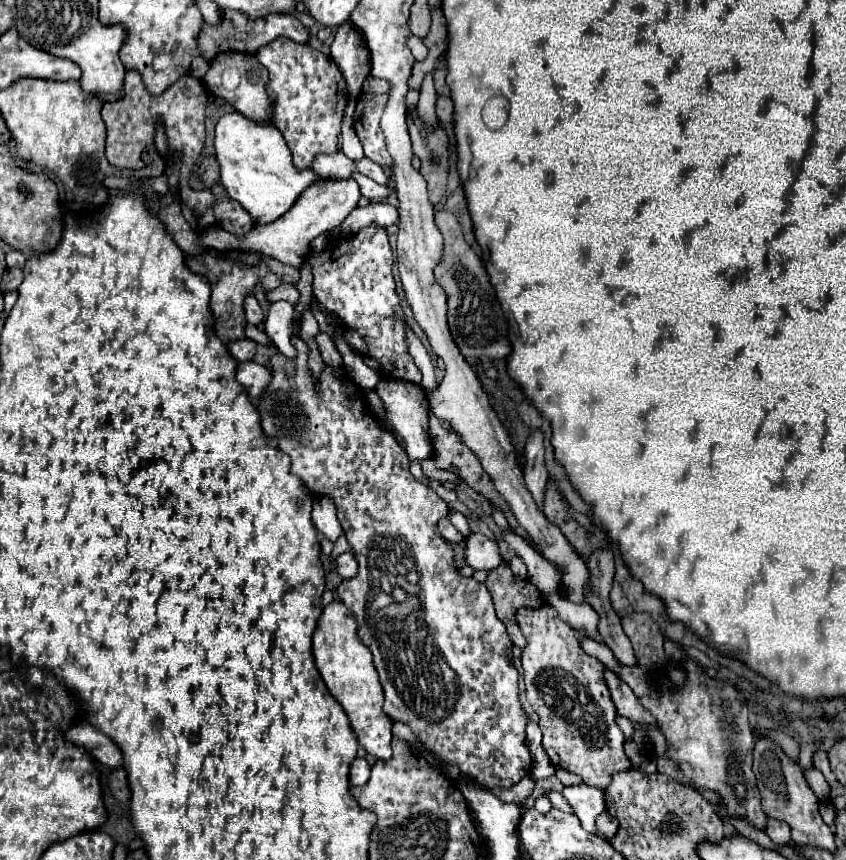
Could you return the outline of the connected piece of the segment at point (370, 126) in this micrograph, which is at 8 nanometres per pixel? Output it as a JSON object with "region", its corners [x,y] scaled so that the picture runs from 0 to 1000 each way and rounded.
{"region":[[[431,112],[429,114],[429,127],[420,128],[418,150],[429,167],[431,181],[450,193],[462,191],[462,181],[455,172],[455,158],[448,147],[453,126],[457,121],[457,112]]]}

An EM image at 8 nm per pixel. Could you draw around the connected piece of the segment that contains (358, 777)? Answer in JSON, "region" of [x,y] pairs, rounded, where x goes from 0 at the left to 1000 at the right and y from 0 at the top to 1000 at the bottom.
{"region":[[[420,881],[415,888],[415,898],[413,898],[413,909],[420,914],[427,914],[436,907],[436,886],[431,881]]]}

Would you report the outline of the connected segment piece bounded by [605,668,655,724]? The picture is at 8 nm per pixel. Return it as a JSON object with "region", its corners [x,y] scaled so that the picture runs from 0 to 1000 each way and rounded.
{"region":[[[715,777],[715,793],[720,798],[720,805],[722,805],[722,812],[729,821],[729,830],[732,833],[739,833],[748,840],[767,840],[767,842],[774,842],[774,835],[758,821],[755,812],[748,807],[748,802],[720,777]]]}

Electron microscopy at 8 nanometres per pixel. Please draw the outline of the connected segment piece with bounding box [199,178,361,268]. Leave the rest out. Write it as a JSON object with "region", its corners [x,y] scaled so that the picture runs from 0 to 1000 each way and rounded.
{"region":[[[417,207],[410,209],[394,209],[394,212],[375,212],[368,214],[363,221],[356,223],[351,235],[344,240],[339,249],[327,253],[320,260],[304,260],[294,272],[290,274],[278,274],[266,270],[259,263],[247,263],[235,272],[235,281],[254,288],[254,291],[290,291],[290,293],[304,293],[309,291],[311,295],[332,302],[335,307],[344,307],[356,312],[363,298],[365,281],[382,272],[382,270],[394,270],[396,265],[403,263],[403,258],[415,249],[415,244],[424,235],[424,214]]]}

